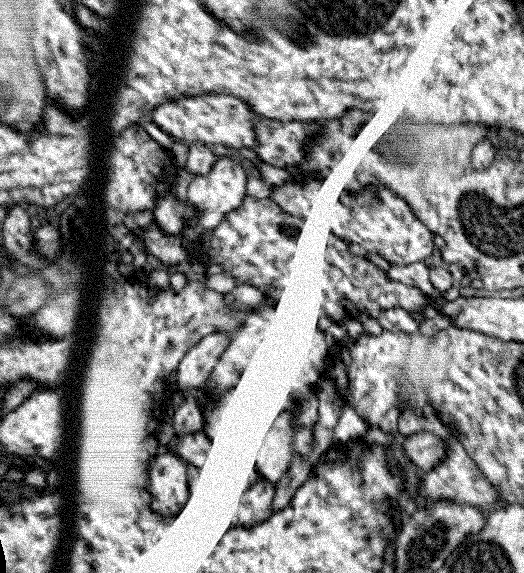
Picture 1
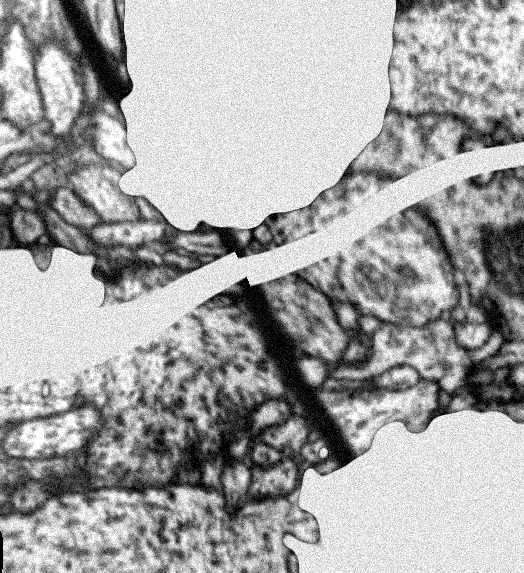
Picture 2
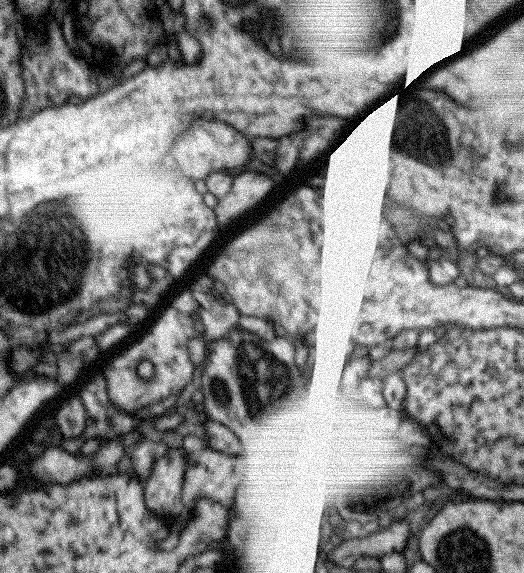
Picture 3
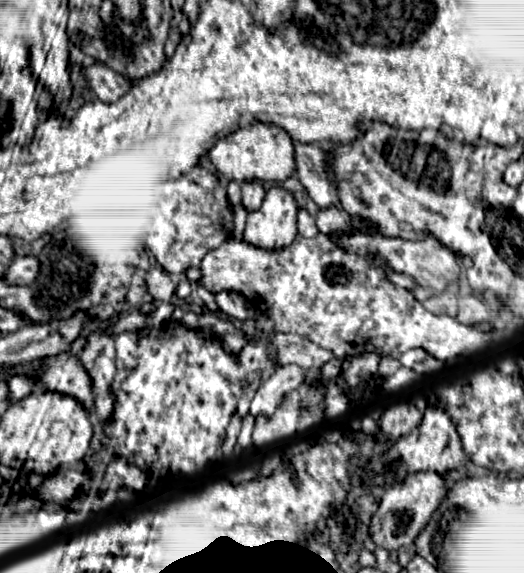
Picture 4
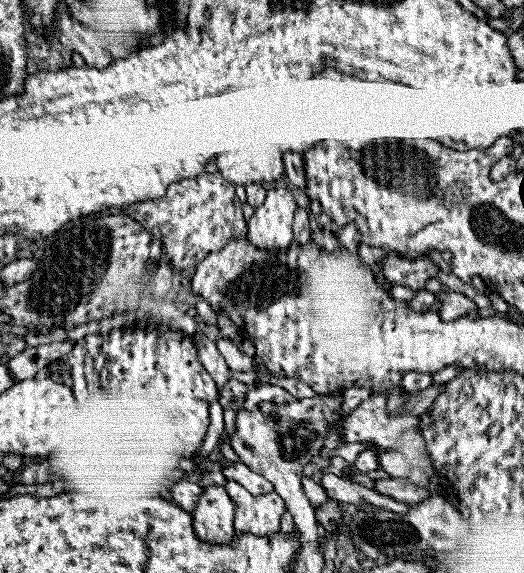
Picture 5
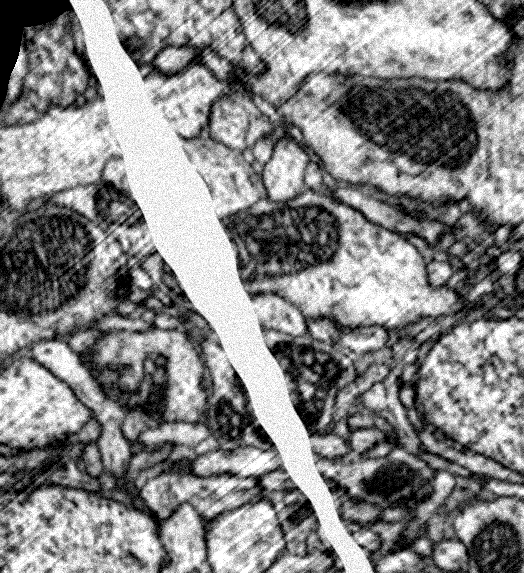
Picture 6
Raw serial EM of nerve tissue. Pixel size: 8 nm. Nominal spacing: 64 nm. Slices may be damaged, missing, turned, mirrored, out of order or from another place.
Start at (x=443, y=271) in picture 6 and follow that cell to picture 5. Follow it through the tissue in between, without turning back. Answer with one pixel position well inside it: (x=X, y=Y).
(x=454, y=305)

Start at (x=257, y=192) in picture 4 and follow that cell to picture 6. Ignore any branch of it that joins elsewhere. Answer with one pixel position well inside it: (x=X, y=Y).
(x=262, y=152)

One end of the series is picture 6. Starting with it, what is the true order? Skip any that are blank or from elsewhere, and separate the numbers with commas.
6, 3, 5, 4, 1, 2

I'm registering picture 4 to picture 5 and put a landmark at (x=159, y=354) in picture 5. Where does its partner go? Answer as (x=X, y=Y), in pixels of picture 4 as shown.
(x=178, y=358)

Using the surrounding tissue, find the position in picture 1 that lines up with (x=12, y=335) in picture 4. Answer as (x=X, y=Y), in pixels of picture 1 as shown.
(x=24, y=321)

